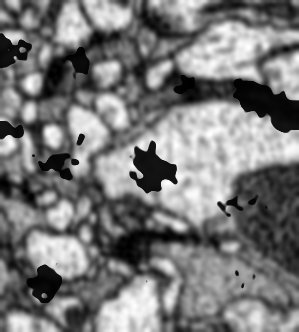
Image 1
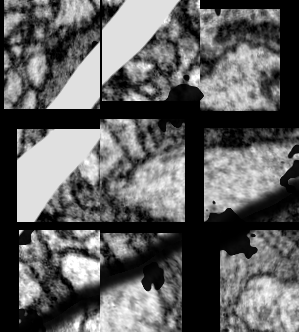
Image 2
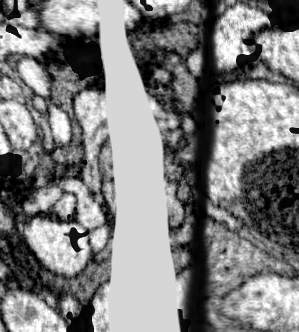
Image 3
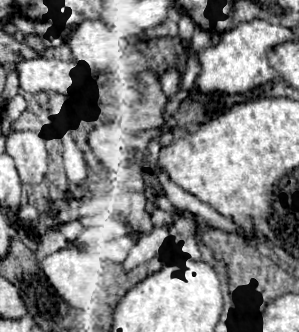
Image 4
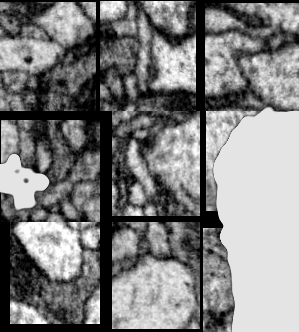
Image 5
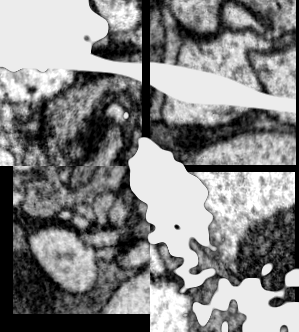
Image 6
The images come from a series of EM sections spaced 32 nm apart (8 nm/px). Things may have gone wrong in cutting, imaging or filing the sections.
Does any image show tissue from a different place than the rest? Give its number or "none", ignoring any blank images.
none

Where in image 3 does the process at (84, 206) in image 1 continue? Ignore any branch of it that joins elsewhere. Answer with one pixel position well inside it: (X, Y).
(99, 116)

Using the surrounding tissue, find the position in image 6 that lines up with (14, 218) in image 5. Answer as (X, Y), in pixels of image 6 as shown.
(37, 217)

